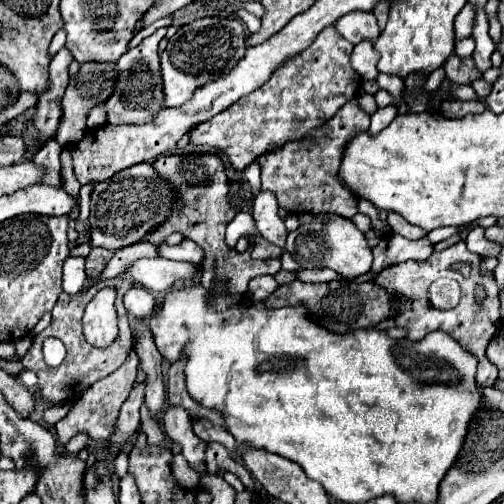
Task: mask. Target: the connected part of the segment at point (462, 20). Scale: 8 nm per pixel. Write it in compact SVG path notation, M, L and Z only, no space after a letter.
M467 2L467 4L463 6L463 10L461 10L461 14L457 14L457 18L455 18L455 42L465 40L465 38L471 34L473 16L475 16L475 10L473 10L473 6Z

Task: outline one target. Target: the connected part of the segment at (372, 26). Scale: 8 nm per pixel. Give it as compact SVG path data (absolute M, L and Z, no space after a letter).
M353 10L341 16L335 24L337 32L351 44L359 44L363 38L375 40L379 36L379 24L373 10Z

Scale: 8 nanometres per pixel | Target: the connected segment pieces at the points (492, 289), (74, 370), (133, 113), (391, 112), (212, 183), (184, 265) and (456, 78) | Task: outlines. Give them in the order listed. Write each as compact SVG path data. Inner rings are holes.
M459 240L457 244L453 244L451 248L443 250L443 252L433 252L427 260L407 260L401 262L393 268L385 268L385 272L379 272L375 278L375 284L381 286L383 290L387 290L387 294L391 296L391 310L393 310L393 320L397 328L405 328L407 330L407 338L409 340L421 340L425 334L433 332L433 330L443 330L443 332L451 332L463 348L469 348L469 352L473 352L479 358L479 366L477 366L477 386L493 386L497 380L497 368L487 360L487 346L491 342L493 336L499 334L501 330L501 302L499 302L499 288L495 284L493 272L483 272L481 270L481 256L473 254L467 250L465 242ZM455 262L471 262L471 274L467 278L463 278L459 272L449 270L451 264ZM437 278L453 278L461 284L461 302L451 308L451 310L437 310L431 306L429 302L429 286L437 280ZM477 284L485 286L487 298L483 300L483 304L477 304L473 298L473 288Z
M91 248L91 254L85 258L87 278L89 278L91 286L89 286L87 290L77 292L75 296L59 296L59 300L57 300L57 304L55 304L55 308L53 308L53 312L51 312L51 314L53 314L51 324L49 324L41 334L37 334L37 336L33 338L31 348L27 350L27 354L25 354L23 360L21 360L21 364L23 364L25 368L29 368L29 370L33 370L33 372L37 374L37 378L39 378L39 382L37 382L39 396L41 396L45 402L49 402L49 404L59 404L59 402L61 402L61 404L69 404L69 406L75 404L75 402L79 400L79 396L81 396L89 386L93 386L97 380L101 380L101 378L109 376L111 372L115 372L115 370L123 364L123 360L125 360L125 356L127 356L127 352L129 352L129 348L131 348L131 346L123 346L121 342L115 342L115 344L111 344L111 346L107 346L107 348L95 348L95 346L87 344L87 340L85 340L85 336L83 336L83 332L81 332L81 316L83 316L83 310L85 310L85 306L91 302L91 298L93 298L101 288L105 288L105 286L115 286L115 288L117 288L117 296L125 296L125 292L135 286L133 282L127 282L127 278L103 278L103 276L101 276L103 268L105 268L107 262L113 258L113 254L115 254L115 252L111 252L111 250L107 250L107 248ZM47 336L55 336L55 338L63 340L63 342L65 342L65 348L67 348L67 358L65 358L57 368L51 368L51 366L47 366L47 364L43 362L41 344L43 344L43 340L45 340Z
M159 28L145 40L141 40L139 46L131 48L117 60L117 80L113 94L105 100L107 110L107 122L109 124L149 124L153 122L155 114L163 110L163 76L161 76L161 64L159 64L159 42L165 36L167 28Z
M389 104L389 106L385 106L385 108L381 108L379 112L375 112L373 116L371 116L371 126L369 126L369 134L377 134L377 132L381 132L393 118L397 116L397 106L395 104Z
M191 152L191 154L169 154L169 156L159 156L155 162L151 162L151 166L155 168L155 172L167 182L171 184L173 192L177 194L177 198L183 202L181 210L177 210L171 218L167 218L163 224L159 224L157 228L153 228L147 236L147 242L151 244L163 244L165 238L173 232L179 232L183 234L183 238L191 238L195 240L203 250L205 250L205 266L207 266L207 282L205 286L213 286L209 284L213 280L213 276L223 276L223 280L227 280L227 294L233 296L233 300L241 300L243 294L247 292L247 282L259 274L275 275L281 270L281 263L279 258L269 260L253 260L249 252L237 252L235 248L229 248L225 244L225 230L227 230L227 224L235 218L237 210L241 210L245 206L245 198L239 196L237 192L231 192L229 188L229 180L227 180L227 174L225 174L225 166L223 166L223 160L217 156L217 154L197 154L197 152Z
M137 260L129 270L135 284L149 288L151 292L165 292L173 286L175 280L191 280L199 274L199 268L189 262L175 260Z
M453 54L447 62L445 62L445 74L453 84L471 84L473 80L481 78L481 72L475 68L473 58L461 58L457 54Z

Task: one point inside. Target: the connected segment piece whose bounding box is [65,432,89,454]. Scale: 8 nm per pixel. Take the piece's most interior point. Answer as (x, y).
(78, 441)

